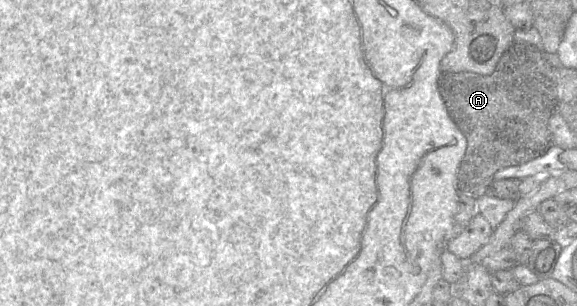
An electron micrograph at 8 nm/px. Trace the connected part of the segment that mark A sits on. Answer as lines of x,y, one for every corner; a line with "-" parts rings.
513,41
490,75
441,70
440,62
437,90
449,118
467,142
457,170
459,194
475,198
486,194
497,172
541,157
553,145
549,119
557,112
556,68
548,62
544,51
533,44

